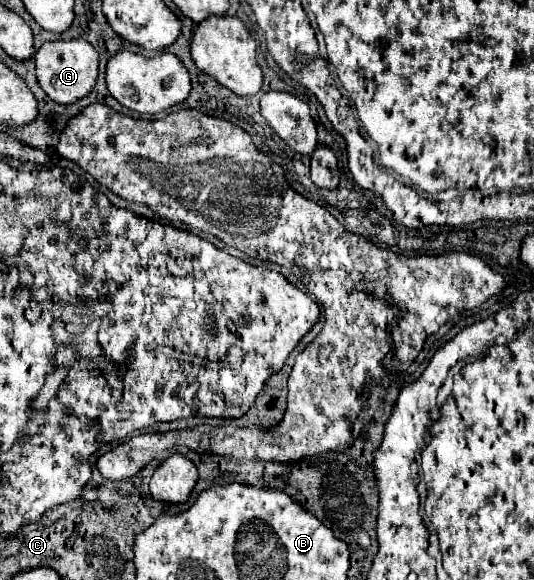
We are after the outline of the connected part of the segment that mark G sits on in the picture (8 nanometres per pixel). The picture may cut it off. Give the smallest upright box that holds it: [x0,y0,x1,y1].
[36,38,98,104]

